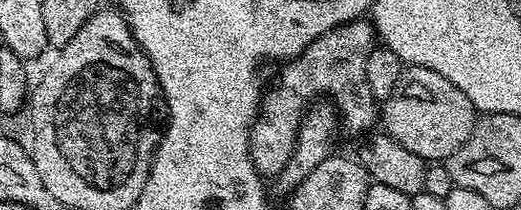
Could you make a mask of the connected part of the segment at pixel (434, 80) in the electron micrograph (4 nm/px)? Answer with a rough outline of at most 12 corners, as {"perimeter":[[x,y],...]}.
{"perimeter":[[403,68],[380,105],[385,136],[442,163],[474,132],[444,75]]}

